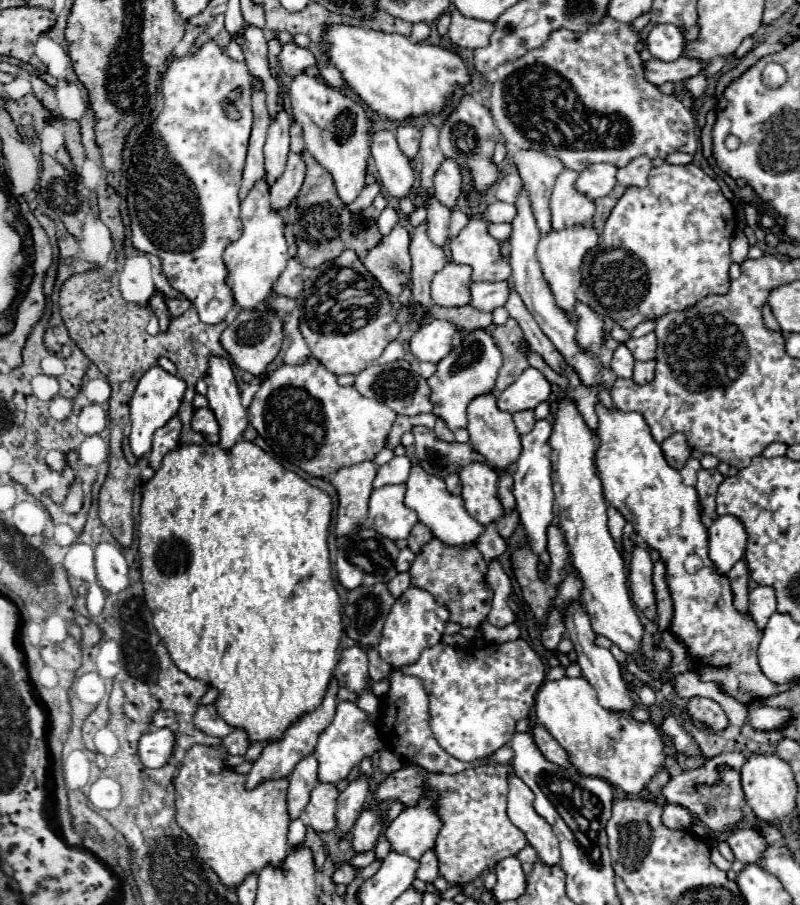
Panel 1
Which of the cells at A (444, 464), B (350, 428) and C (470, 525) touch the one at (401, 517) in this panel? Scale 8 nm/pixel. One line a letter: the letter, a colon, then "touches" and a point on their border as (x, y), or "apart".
A: apart
B: apart
C: touches (408, 506)

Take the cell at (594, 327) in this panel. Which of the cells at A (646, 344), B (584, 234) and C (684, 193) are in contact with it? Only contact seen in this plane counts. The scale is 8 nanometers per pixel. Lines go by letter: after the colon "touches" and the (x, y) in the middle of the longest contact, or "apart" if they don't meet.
A: apart
B: touches (575, 311)
C: touches (589, 306)

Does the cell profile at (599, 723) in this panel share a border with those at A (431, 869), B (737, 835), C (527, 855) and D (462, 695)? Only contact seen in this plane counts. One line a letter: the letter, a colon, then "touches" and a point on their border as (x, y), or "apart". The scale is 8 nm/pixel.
A: apart
B: apart
C: apart
D: touches (534, 697)

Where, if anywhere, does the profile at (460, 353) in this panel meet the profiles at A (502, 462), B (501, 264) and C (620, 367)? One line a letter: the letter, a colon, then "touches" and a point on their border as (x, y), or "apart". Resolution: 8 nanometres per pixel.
A: touches (470, 402)
B: apart
C: apart

